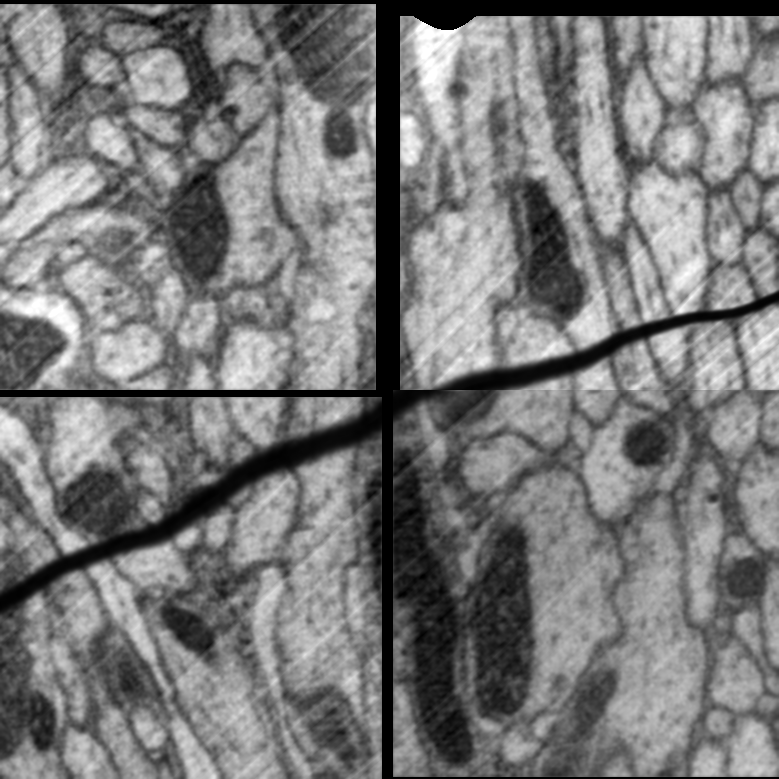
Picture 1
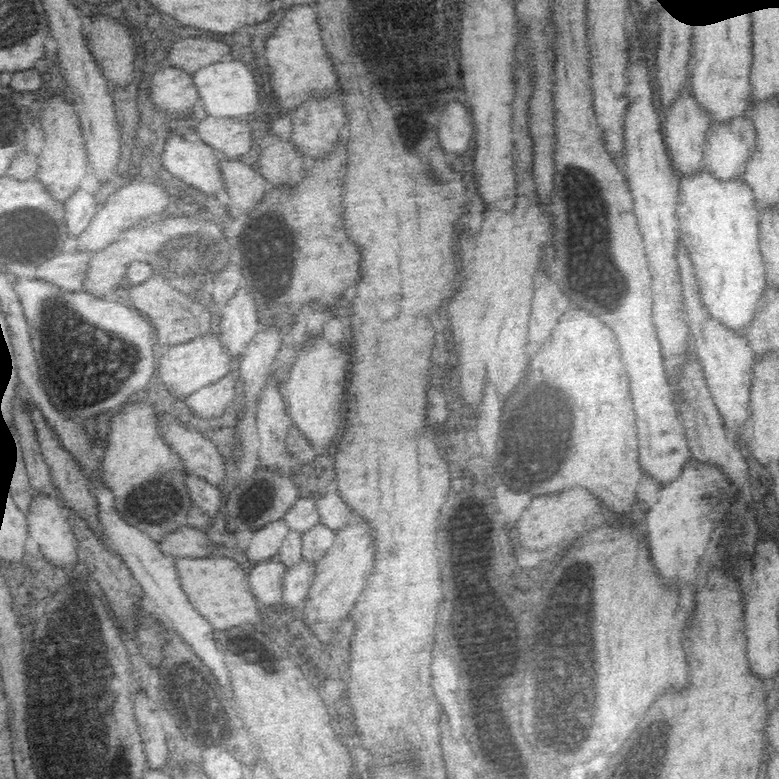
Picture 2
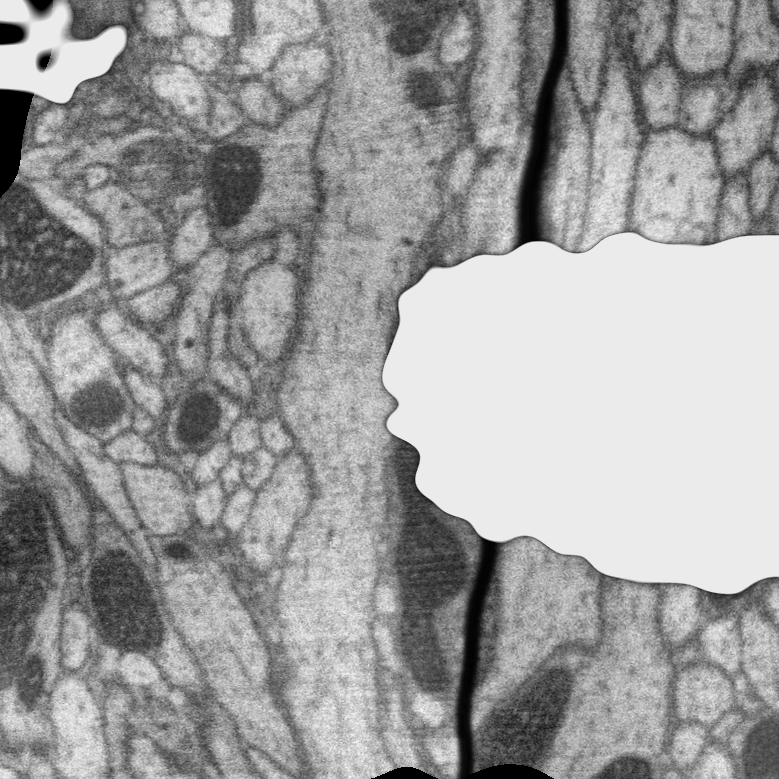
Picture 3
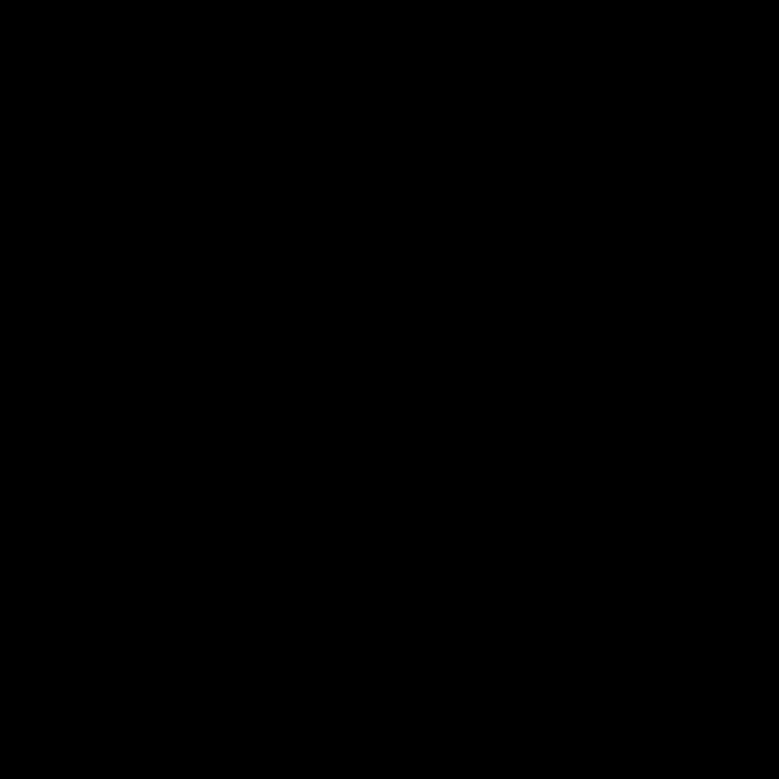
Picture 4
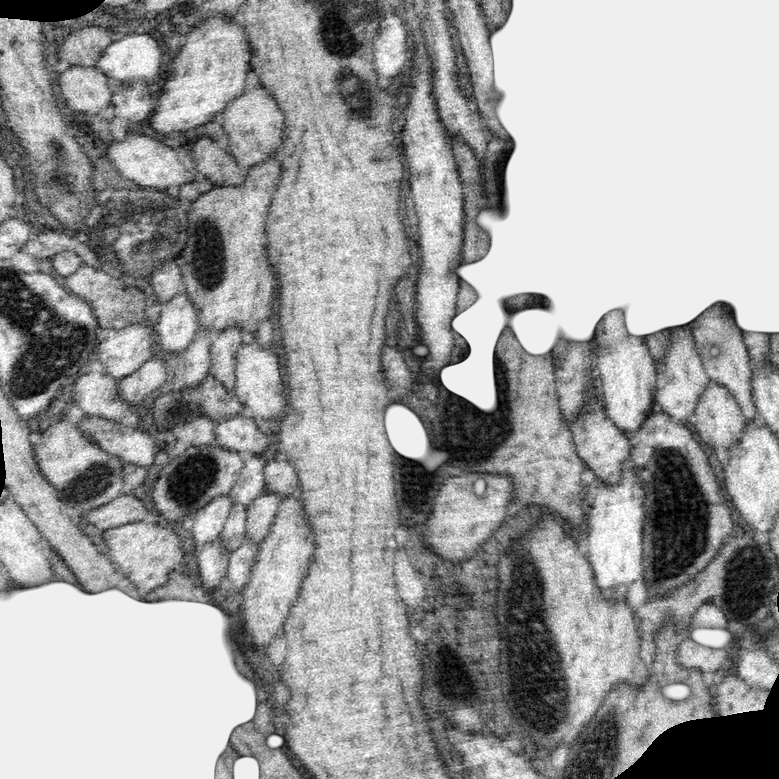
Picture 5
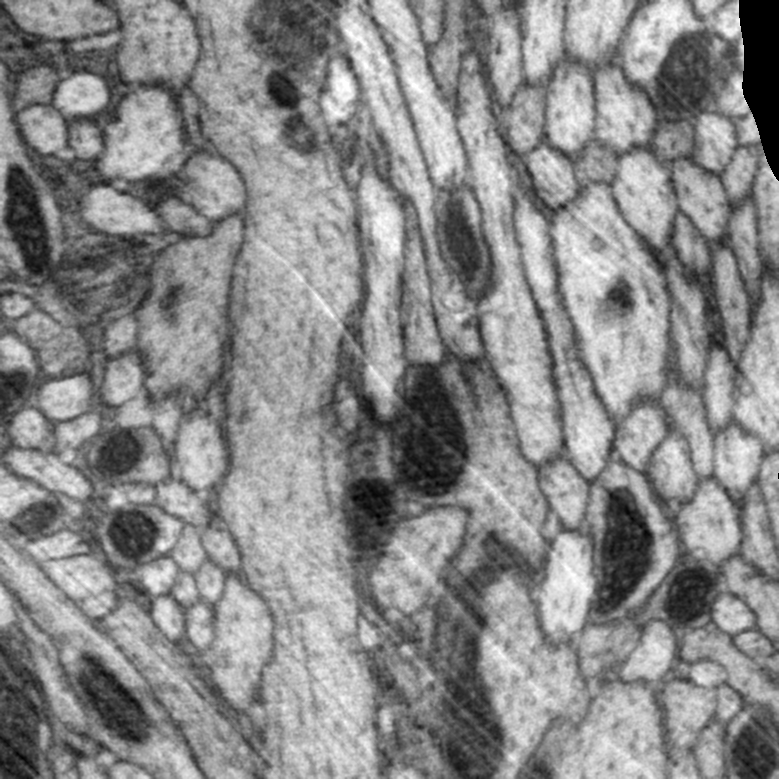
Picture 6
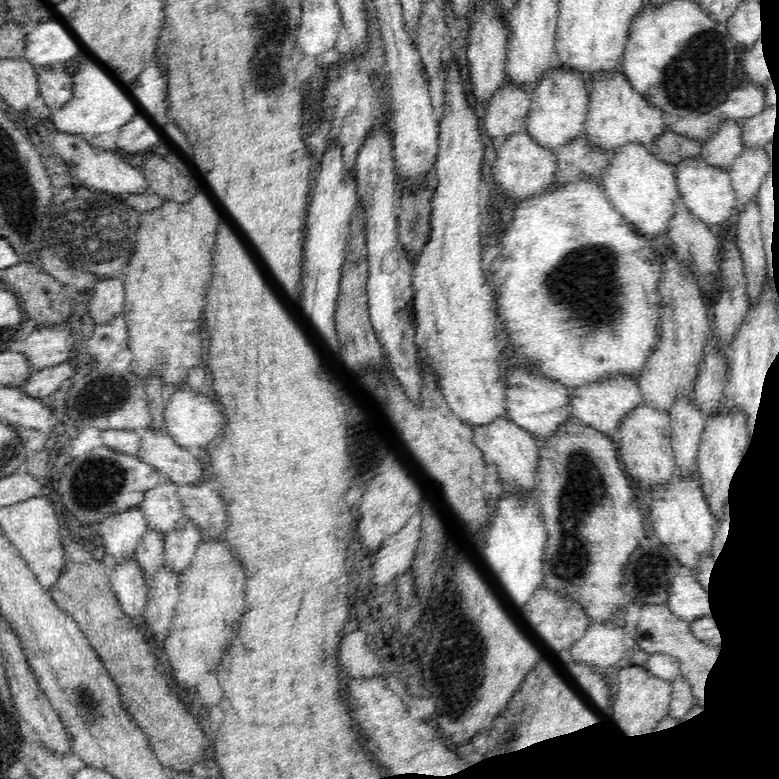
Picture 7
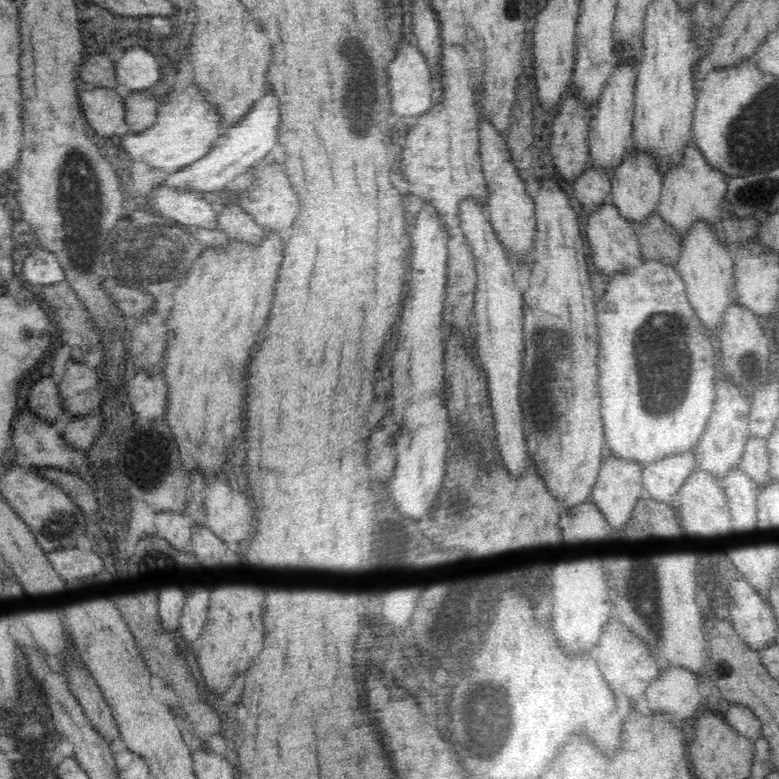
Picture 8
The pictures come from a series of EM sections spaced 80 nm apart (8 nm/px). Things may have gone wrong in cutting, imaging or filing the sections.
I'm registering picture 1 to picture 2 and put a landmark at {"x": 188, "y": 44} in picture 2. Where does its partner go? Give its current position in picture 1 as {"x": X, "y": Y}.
{"x": 113, "y": 30}

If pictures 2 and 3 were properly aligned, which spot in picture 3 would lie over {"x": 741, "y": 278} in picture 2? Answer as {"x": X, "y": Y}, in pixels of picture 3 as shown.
{"x": 690, "y": 227}

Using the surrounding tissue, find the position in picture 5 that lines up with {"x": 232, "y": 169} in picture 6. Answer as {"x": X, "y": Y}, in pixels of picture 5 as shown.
{"x": 275, "y": 122}

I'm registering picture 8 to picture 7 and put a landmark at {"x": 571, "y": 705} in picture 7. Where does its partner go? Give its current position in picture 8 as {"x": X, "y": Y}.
{"x": 614, "y": 766}

